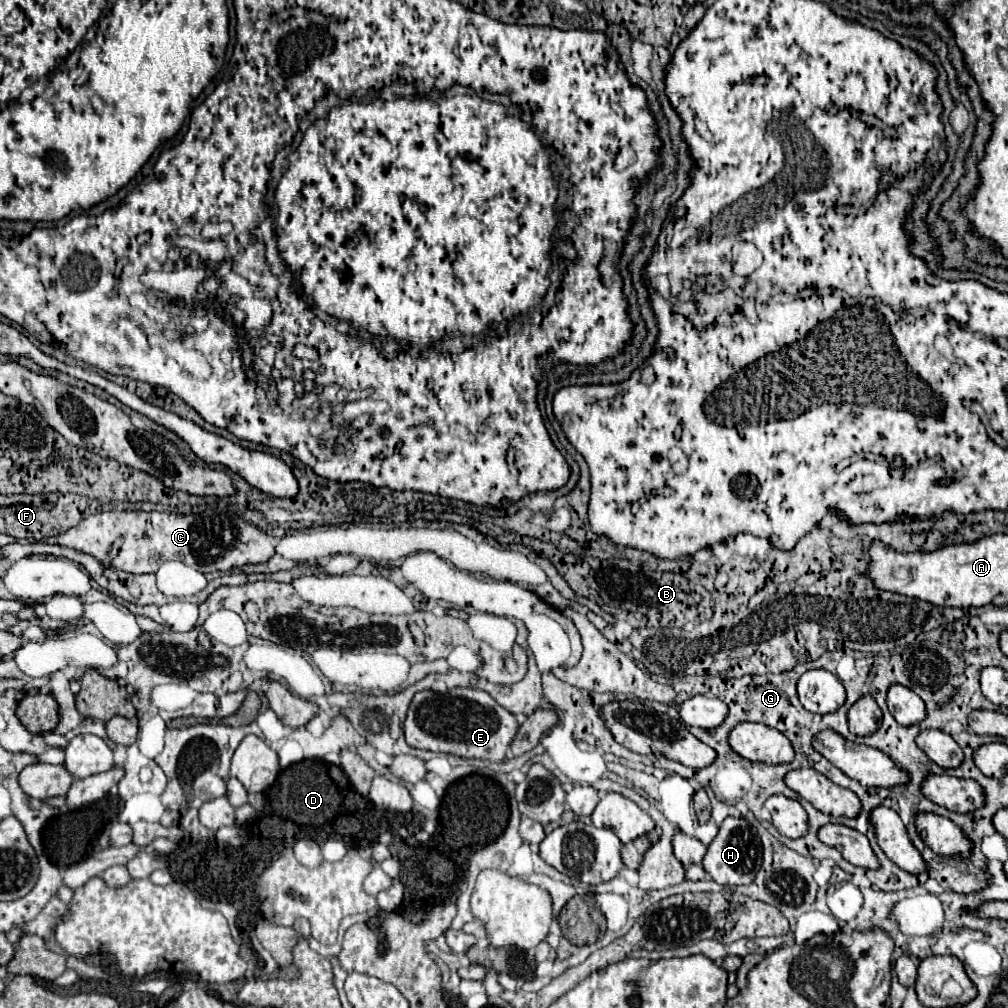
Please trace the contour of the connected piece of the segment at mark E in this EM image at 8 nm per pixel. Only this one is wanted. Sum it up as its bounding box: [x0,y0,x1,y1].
[404,688,518,762]

